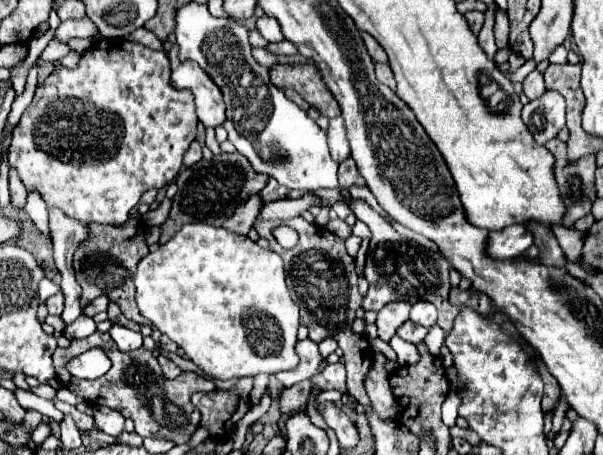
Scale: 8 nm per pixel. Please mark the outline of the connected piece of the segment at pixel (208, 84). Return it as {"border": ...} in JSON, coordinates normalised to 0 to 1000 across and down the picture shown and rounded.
{"border":[[[284,77],[280,90],[287,95],[280,108],[280,134],[284,134],[284,178],[294,196],[317,196],[323,209],[327,231],[327,257],[340,279],[363,279],[373,266],[373,226],[367,213],[363,191],[353,182],[353,174],[323,138],[323,134],[297,134],[290,81]]]}

